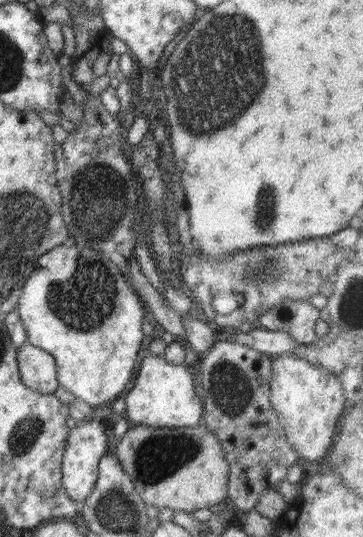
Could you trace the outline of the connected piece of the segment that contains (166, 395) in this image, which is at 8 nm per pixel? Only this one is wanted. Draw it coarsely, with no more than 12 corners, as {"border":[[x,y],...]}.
{"border":[[148,354],[126,395],[133,425],[198,426],[189,367]]}

